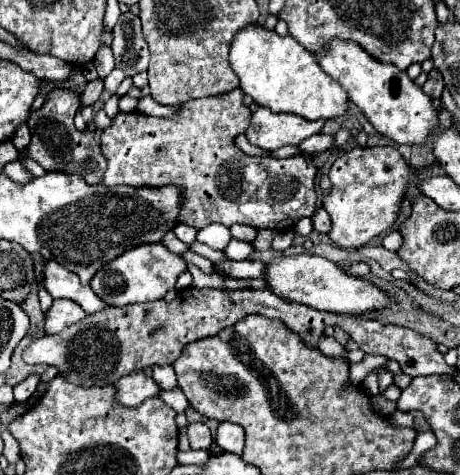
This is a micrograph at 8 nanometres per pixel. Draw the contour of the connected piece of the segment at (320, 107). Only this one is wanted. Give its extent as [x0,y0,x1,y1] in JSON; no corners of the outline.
[230,23,348,121]

